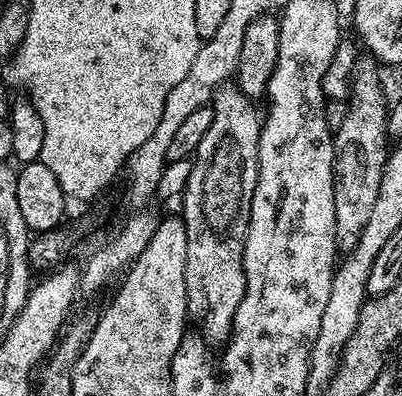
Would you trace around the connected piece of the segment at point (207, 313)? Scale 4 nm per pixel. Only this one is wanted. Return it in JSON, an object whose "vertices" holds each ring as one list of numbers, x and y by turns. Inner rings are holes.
{"vertices":[[236,84,217,87,212,100,213,119,207,136,199,144,193,158,191,176,185,185,185,193,180,217,185,219,187,232,187,268,185,283,189,297,188,313,201,318,200,337,210,347,220,347,229,341,233,332,233,317,245,295,245,269,243,268,243,252,245,237,251,216,251,200,257,183,257,157,259,156,259,136,262,119,257,118,251,100]]}

